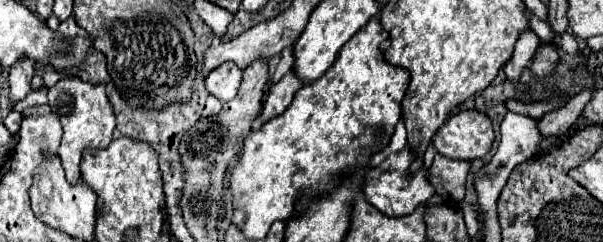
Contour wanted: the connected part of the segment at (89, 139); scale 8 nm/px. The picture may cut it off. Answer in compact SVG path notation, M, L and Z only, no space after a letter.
M63 78L49 90L49 106L63 124L63 140L59 146L59 158L63 162L67 180L71 186L81 182L81 154L85 148L107 148L113 140L115 114L105 94L103 84L89 84L79 78Z

